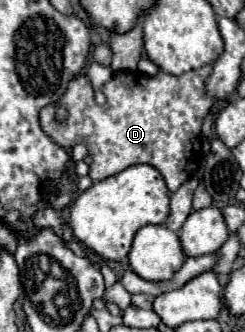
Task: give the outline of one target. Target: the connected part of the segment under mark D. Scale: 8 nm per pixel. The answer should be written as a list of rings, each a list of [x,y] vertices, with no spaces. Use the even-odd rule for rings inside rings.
[[[206,64],[182,76],[172,76],[162,70],[156,76],[146,76],[138,70],[116,72],[102,86],[106,96],[102,106],[94,102],[90,78],[86,74],[78,74],[68,82],[68,88],[58,102],[40,110],[40,126],[64,150],[70,150],[76,144],[86,144],[92,158],[88,176],[94,182],[114,176],[130,164],[150,164],[164,176],[166,188],[176,192],[190,176],[194,176],[202,160],[202,120],[216,104],[216,100],[206,94],[206,78],[210,76],[210,70],[212,66]],[[56,106],[64,106],[68,110],[68,120],[64,124],[54,120]]]

